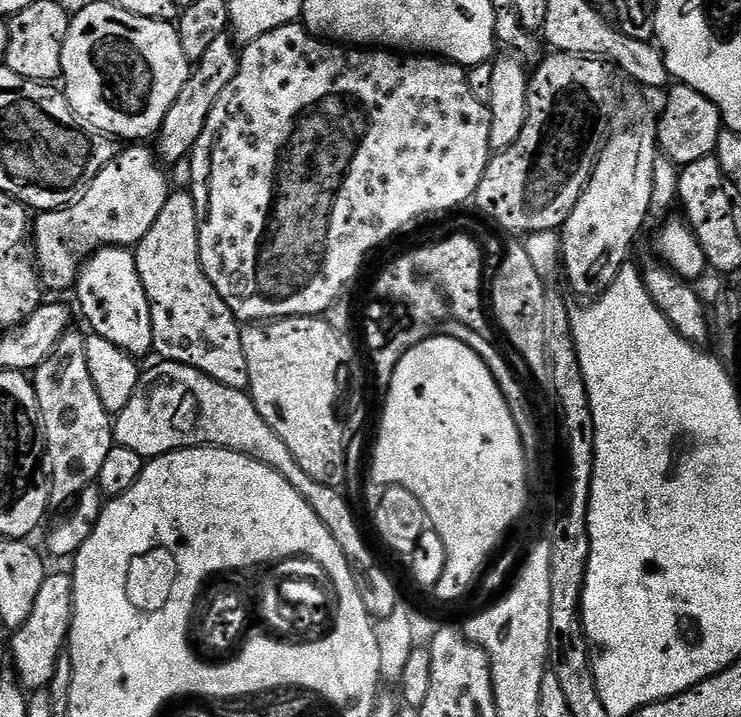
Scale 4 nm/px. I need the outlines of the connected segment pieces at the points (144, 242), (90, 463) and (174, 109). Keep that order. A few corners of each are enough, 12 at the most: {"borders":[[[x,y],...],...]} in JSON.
{"borders":[[[191,191],[134,248],[152,352],[247,389],[241,321],[206,278]],[[83,335],[34,372],[51,503],[100,479],[114,420]],[[214,38],[174,98],[154,148],[171,166],[191,157],[239,65]]]}

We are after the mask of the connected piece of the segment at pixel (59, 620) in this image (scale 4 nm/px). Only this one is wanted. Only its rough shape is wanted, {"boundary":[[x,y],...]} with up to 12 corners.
{"boundary":[[45,575],[14,671],[44,690],[72,634],[72,577]]}

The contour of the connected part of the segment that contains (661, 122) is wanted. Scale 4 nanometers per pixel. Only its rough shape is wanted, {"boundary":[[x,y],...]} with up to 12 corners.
{"boundary":[[679,82],[656,126],[676,166],[713,155],[718,106]]}

